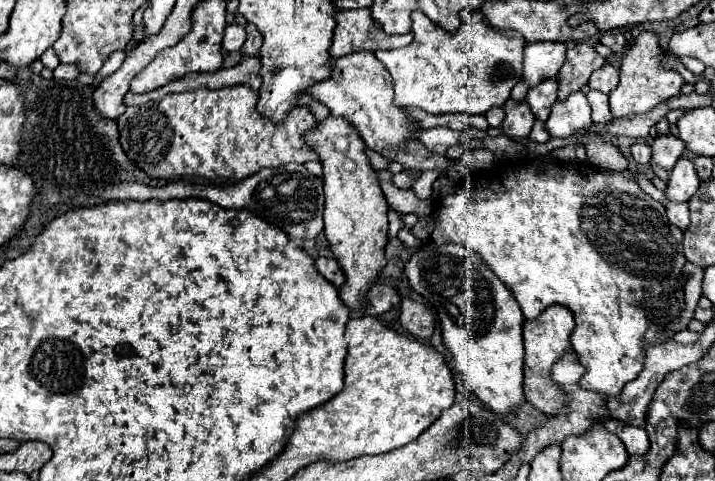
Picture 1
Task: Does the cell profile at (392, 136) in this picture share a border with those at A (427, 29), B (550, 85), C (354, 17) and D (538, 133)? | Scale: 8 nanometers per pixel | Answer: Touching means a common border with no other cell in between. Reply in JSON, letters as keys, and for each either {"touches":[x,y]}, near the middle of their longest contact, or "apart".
{"A":{"touches":[392,81]},"B":"apart","C":{"touches":[354,52]},"D":"apart"}

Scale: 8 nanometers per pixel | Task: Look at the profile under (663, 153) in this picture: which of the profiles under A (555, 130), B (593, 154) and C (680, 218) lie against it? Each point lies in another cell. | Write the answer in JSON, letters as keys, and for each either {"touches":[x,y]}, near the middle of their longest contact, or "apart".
{"A":"apart","B":"apart","C":"apart"}

